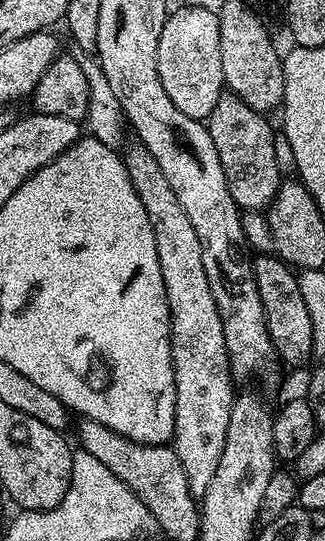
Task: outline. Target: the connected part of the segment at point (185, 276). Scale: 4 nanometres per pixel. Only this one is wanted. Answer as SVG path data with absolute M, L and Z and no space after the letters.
M141 144L130 147L123 159L124 167L128 170L138 198L142 200L142 206L146 208L146 214L150 216L150 224L154 228L154 244L158 248L158 262L162 268L166 300L172 317L172 363L176 385L174 449L178 460L182 460L190 492L204 496L208 485L214 480L214 472L218 472L218 460L222 460L222 448L226 444L226 427L230 425L230 408L237 395L237 391L232 390L234 379L230 368L230 356L226 352L226 335L222 332L222 316L218 312L218 304L214 304L210 280L206 280L206 268L202 264L202 244L198 244L198 235L194 233L194 224L190 224L190 216L186 216L178 196L174 196L170 180L166 180L166 175L162 173L162 168L158 168L154 156Z

